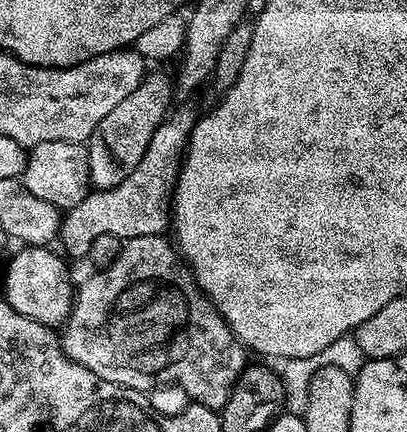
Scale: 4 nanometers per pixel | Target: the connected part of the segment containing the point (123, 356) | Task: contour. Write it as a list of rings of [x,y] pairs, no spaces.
[[[144,235],[143,237],[129,238],[123,244],[114,261],[105,267],[99,268],[97,270],[99,273],[92,274],[82,286],[80,284],[77,286],[74,295],[74,306],[68,315],[66,324],[61,326],[60,329],[62,349],[73,361],[80,363],[80,367],[88,367],[88,371],[92,371],[92,375],[100,375],[100,379],[108,379],[108,383],[116,383],[129,389],[143,391],[151,391],[150,389],[156,388],[157,385],[179,385],[190,396],[189,400],[193,404],[220,411],[224,407],[224,403],[228,403],[236,379],[248,364],[248,350],[239,341],[238,336],[230,330],[228,323],[218,313],[218,308],[210,302],[210,298],[203,293],[202,288],[196,283],[189,265],[182,260],[177,248],[169,240],[166,242],[166,239],[162,235]]]

